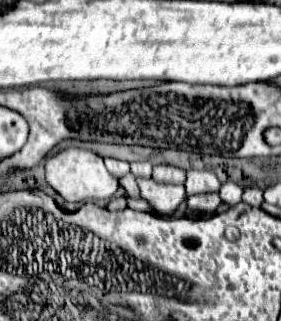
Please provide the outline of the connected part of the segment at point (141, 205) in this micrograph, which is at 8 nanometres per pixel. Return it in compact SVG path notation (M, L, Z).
M126 196L126 202L128 202L128 208L132 208L132 210L136 210L136 212L158 214L158 212L154 212L154 208L150 208L150 202L144 200L144 198L132 198L132 196Z

